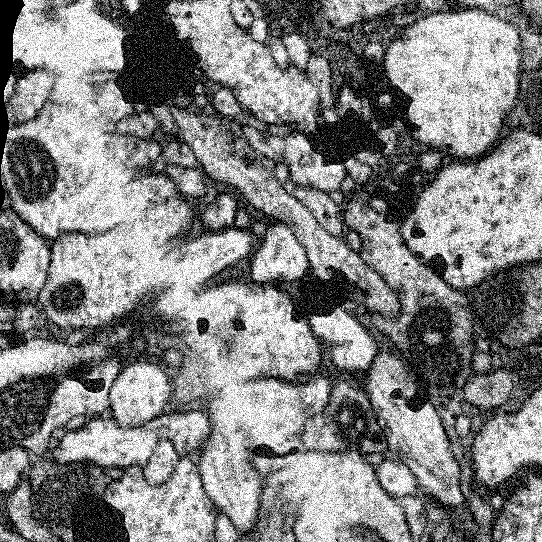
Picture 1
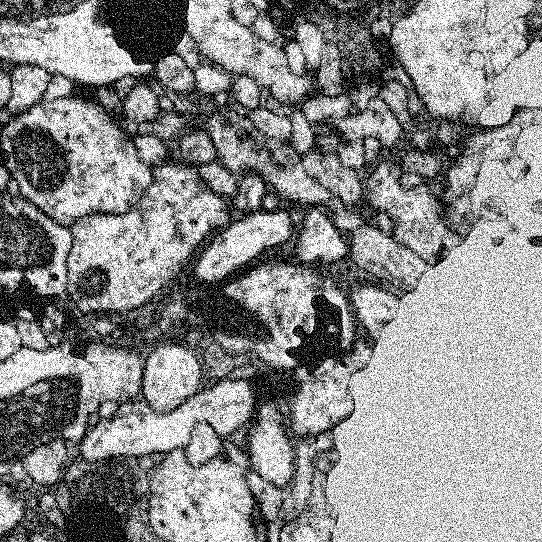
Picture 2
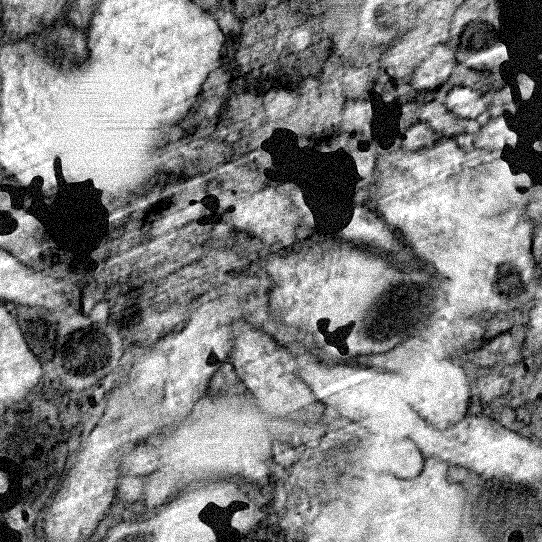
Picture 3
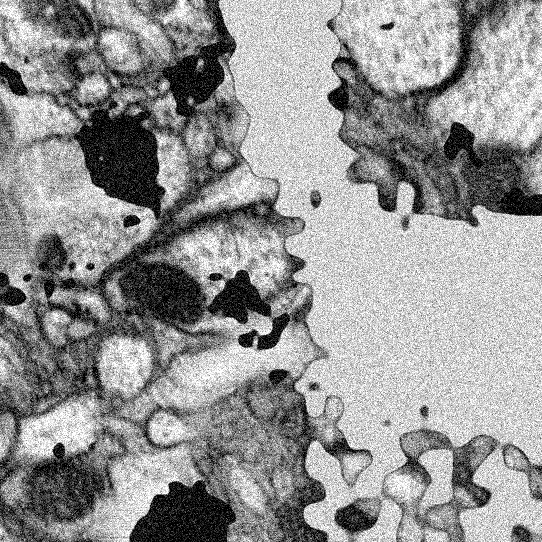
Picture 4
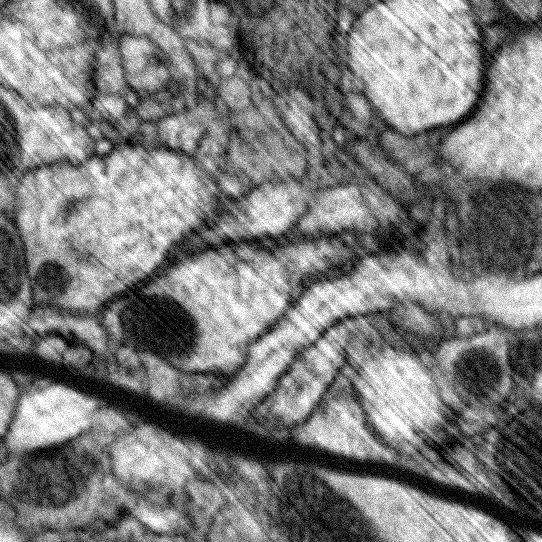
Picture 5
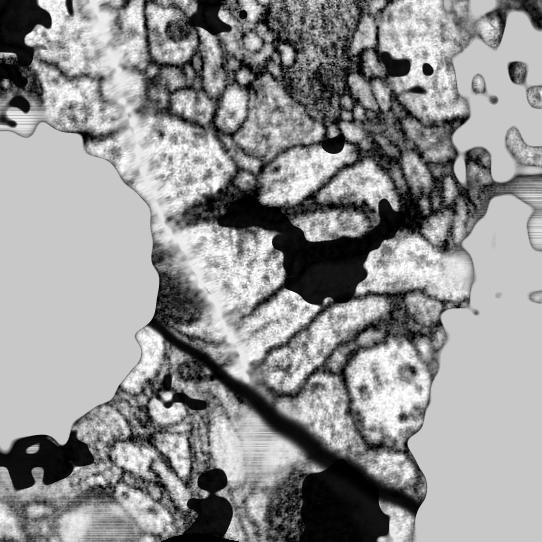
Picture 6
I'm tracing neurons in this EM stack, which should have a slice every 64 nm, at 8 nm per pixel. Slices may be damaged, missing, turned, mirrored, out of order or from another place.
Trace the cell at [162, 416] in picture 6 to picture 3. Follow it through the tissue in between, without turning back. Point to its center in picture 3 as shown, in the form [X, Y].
[403, 461]

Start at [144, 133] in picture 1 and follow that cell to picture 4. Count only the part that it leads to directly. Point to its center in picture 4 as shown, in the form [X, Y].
[121, 99]

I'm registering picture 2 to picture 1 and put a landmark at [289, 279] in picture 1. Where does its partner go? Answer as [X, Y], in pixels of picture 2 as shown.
[323, 264]

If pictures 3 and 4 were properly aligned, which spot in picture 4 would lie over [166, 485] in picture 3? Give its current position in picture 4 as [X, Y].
[412, 451]

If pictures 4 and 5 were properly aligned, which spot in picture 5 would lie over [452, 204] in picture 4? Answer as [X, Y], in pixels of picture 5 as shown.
[457, 249]

